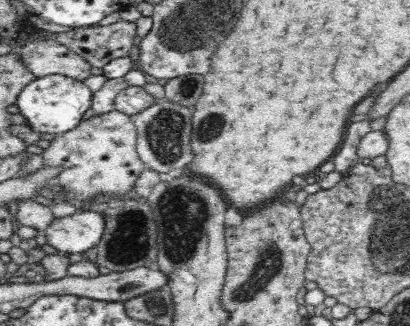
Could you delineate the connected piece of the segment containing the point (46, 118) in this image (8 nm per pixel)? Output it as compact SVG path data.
M52 74L32 80L17 95L17 108L27 120L27 125L41 133L64 134L73 130L82 120L83 114L92 106L93 92L83 83L69 76Z

